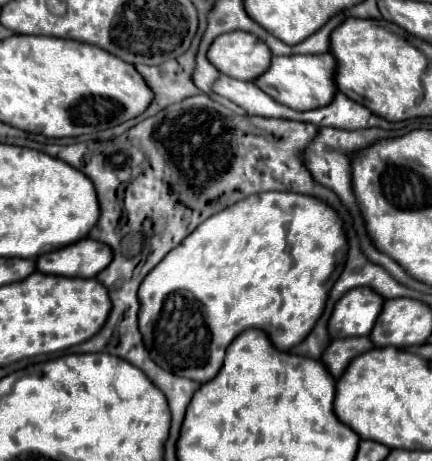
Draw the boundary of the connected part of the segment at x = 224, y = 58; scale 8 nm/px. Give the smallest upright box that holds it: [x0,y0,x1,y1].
[208,31,270,81]

